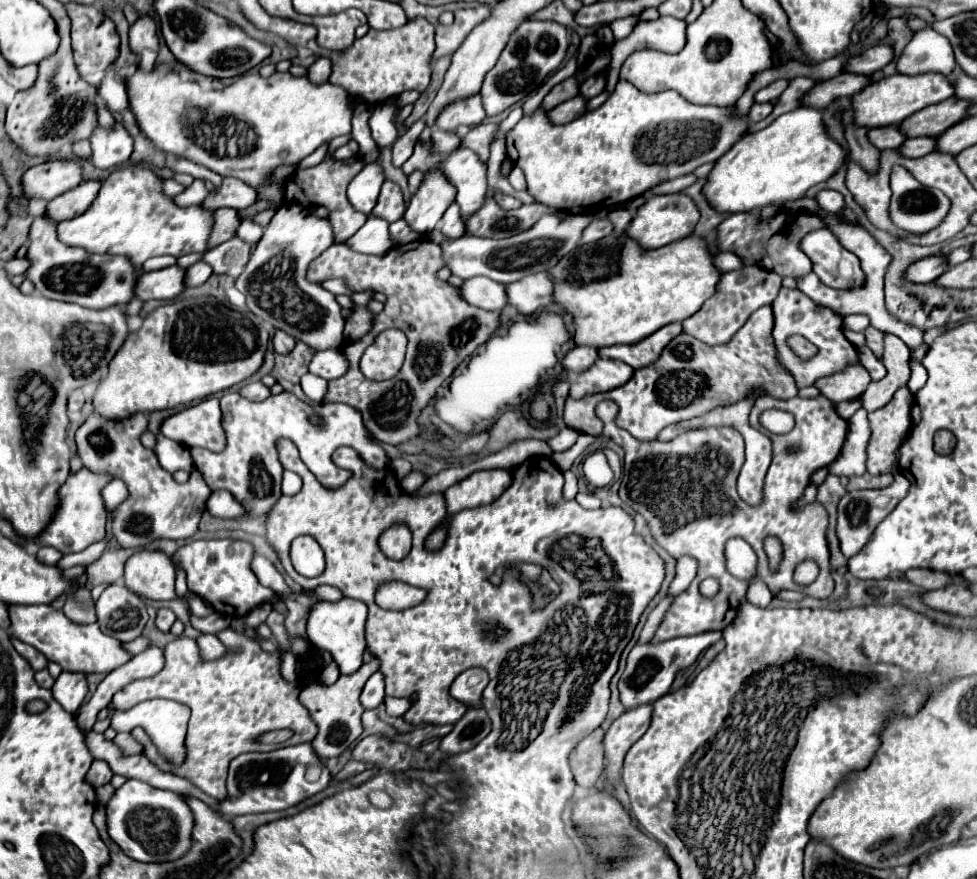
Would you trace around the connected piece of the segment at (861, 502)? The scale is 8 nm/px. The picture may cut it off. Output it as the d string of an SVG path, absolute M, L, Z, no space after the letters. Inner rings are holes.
M896 472L894 482L890 486L880 488L880 490L856 490L856 492L846 494L840 500L836 530L840 538L840 548L846 558L852 558L854 554L858 554L864 548L864 544L872 536L872 530L876 530L876 526L896 508L896 504L908 494L908 488L910 488L910 482L900 472ZM850 520L852 520L852 528L850 528Z

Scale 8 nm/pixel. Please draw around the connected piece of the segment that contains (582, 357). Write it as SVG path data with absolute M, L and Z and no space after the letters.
M576 346L574 350L570 350L564 358L564 366L572 372L578 374L582 370L586 370L588 366L592 366L598 358L598 350L592 350L590 346Z

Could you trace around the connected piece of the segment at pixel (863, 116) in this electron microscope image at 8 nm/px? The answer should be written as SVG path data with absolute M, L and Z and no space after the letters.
M924 72L924 74L916 74L916 76L894 74L888 78L882 78L880 82L872 82L870 86L866 86L866 90L852 96L854 120L858 126L868 126L868 128L900 124L910 114L914 114L926 106L938 104L950 96L954 96L954 86L944 74L938 74L938 72Z

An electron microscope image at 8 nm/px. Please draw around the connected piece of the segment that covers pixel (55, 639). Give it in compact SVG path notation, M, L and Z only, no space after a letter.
M10 606L10 634L20 642L34 646L48 660L62 666L66 672L80 674L108 674L114 668L126 664L132 654L122 648L122 642L116 638L108 638L98 624L74 624L62 610L52 606Z

